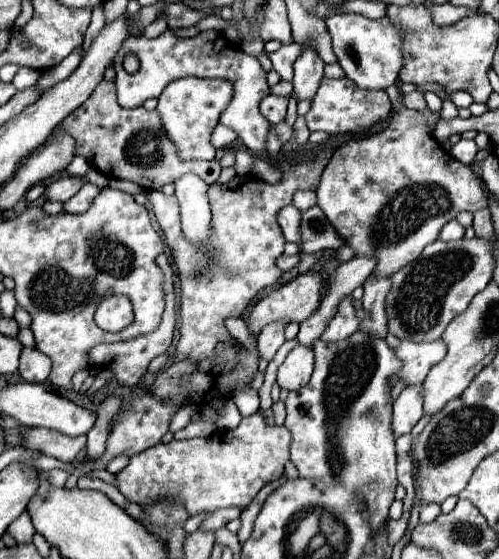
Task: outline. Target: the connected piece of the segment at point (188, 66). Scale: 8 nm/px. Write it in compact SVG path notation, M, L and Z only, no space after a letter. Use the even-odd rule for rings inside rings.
M170 29L164 31L156 39L146 39L144 35L128 37L120 51L114 57L116 67L116 87L118 87L118 103L122 107L140 107L150 97L160 97L164 87L180 77L196 75L196 77L222 77L228 79L234 85L234 95L228 107L220 115L220 123L234 129L236 135L244 141L244 145L260 153L266 149L266 135L270 123L264 121L264 117L258 111L258 103L262 101L262 93L268 95L268 83L266 83L266 71L258 63L256 57L246 55L240 47L232 47L220 31L202 31L196 37L180 39ZM128 51L134 51L140 57L140 69L130 75L122 67L122 59Z

